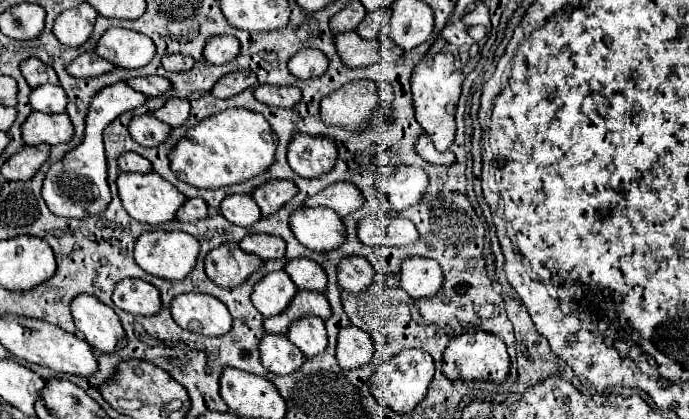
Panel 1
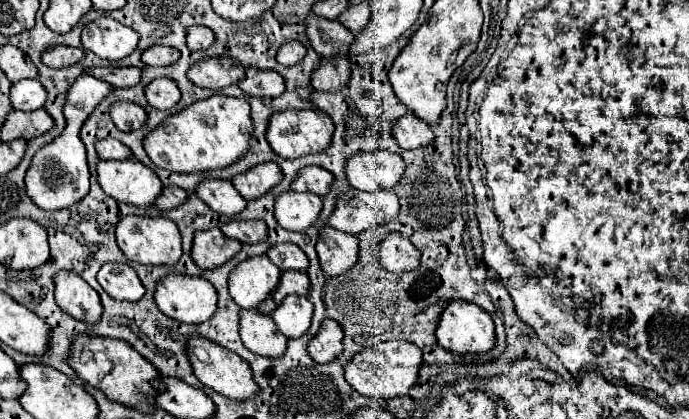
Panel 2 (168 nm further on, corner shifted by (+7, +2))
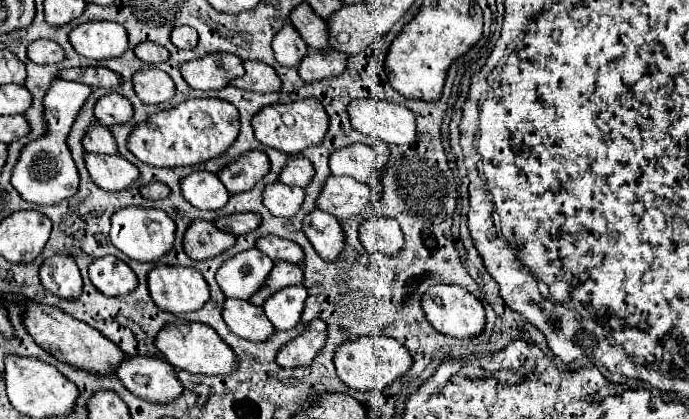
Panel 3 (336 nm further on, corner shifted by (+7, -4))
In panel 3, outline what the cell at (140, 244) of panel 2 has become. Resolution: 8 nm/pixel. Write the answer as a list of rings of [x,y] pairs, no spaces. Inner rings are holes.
[[[123,208],[111,216],[111,242],[117,250],[139,262],[157,262],[161,256],[173,250],[175,222],[161,210],[151,208]]]

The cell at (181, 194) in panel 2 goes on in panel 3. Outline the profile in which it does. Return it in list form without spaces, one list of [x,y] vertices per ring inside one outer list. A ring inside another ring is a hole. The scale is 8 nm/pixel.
[[[151,182],[151,184],[147,184],[147,186],[141,186],[139,192],[141,192],[141,196],[147,198],[147,200],[163,200],[165,196],[171,194],[169,186],[165,186],[165,184],[161,184],[161,182]]]

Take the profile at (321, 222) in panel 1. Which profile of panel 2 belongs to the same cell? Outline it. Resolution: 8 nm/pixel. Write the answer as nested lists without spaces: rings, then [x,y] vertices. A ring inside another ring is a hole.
[[[287,190],[275,198],[275,218],[285,230],[309,228],[321,212],[321,198],[309,192]]]

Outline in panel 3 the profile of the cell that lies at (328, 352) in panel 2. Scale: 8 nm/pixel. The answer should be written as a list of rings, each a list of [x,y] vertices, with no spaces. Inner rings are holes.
[[[313,320],[301,336],[297,336],[285,348],[281,348],[277,364],[281,364],[283,368],[309,366],[315,360],[315,356],[323,350],[325,342],[327,342],[327,324],[323,320]]]

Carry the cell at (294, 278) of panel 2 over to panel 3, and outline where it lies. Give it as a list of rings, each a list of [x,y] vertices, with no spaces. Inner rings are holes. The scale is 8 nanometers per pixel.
[[[275,262],[273,272],[269,274],[269,282],[265,282],[265,288],[261,288],[261,292],[257,292],[257,296],[253,296],[253,304],[263,306],[269,296],[273,296],[275,292],[279,292],[287,286],[295,286],[295,284],[303,284],[303,268],[295,266],[295,264]]]

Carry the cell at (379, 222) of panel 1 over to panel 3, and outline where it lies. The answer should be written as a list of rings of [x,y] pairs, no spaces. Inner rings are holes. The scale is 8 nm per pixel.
[[[329,176],[317,200],[317,206],[323,212],[335,216],[339,222],[347,222],[365,212],[371,202],[373,202],[373,192],[367,184],[349,180],[345,176]]]

